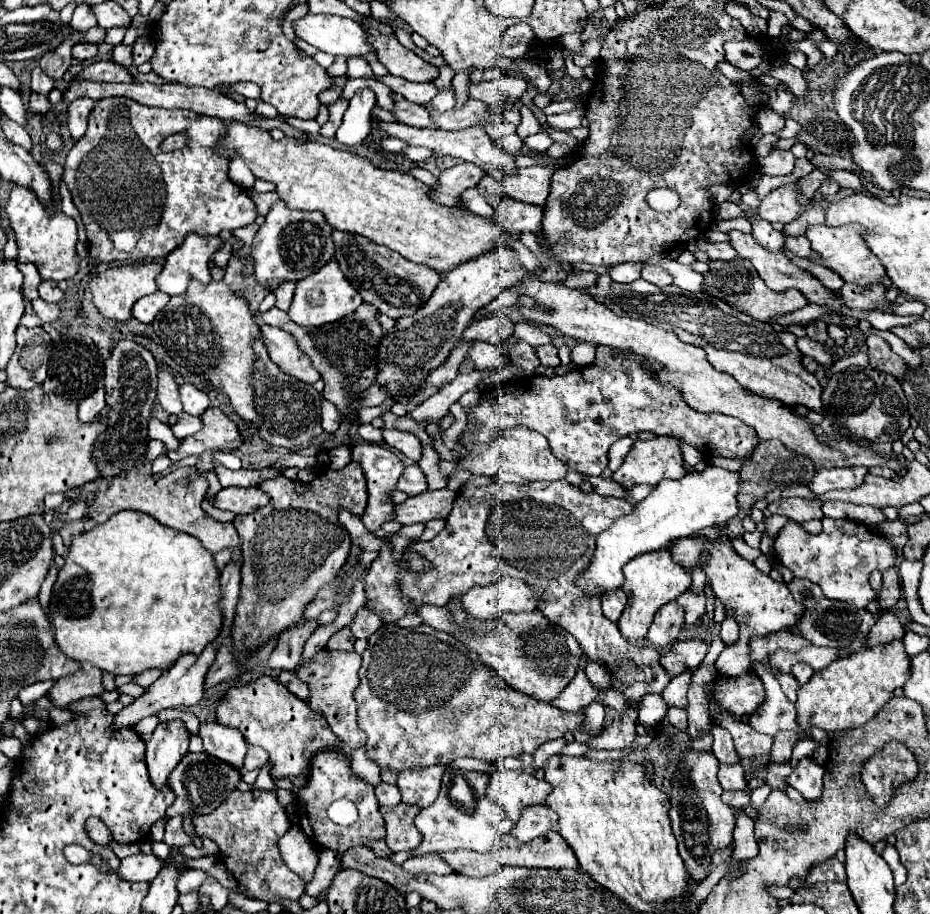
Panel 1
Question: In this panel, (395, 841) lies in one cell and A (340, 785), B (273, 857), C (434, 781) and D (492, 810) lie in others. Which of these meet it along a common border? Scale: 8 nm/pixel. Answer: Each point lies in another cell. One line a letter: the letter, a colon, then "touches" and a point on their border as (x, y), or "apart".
A: touches (384, 823)
B: apart
C: touches (411, 805)
D: touches (418, 830)

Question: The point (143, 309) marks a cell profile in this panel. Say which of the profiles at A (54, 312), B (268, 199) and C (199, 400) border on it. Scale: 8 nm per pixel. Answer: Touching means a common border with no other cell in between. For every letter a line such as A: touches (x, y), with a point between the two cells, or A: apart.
A: apart
B: apart
C: apart

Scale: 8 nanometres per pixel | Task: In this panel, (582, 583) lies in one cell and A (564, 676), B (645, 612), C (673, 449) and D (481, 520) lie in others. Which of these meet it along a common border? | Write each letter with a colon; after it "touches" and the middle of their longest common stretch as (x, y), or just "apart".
A: apart
B: touches (635, 557)
C: touches (670, 478)
D: touches (593, 554)

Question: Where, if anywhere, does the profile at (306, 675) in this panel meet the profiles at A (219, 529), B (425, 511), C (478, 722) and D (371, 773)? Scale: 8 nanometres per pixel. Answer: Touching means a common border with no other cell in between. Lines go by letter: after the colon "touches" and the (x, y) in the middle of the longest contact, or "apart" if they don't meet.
A: apart
B: apart
C: touches (356, 702)
D: touches (355, 748)

